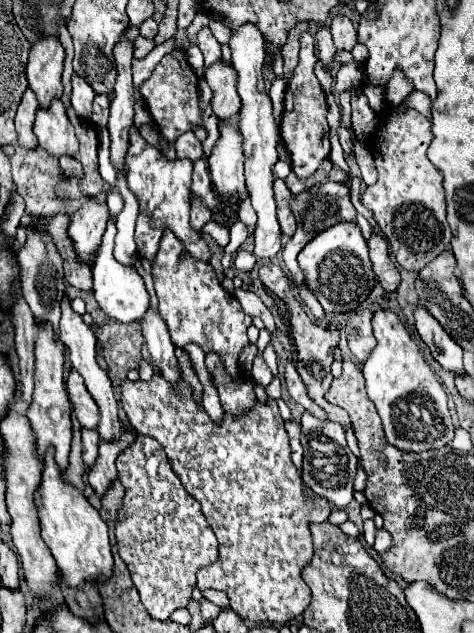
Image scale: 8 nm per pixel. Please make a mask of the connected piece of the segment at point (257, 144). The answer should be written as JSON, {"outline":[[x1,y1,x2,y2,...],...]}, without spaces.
{"outline":[[244,25,240,33,232,35,230,41,232,49,232,65,238,73,238,93,242,97,242,109,238,119,238,131,244,137,242,149,244,149,244,177,246,187,252,199,252,207,258,213,258,225,254,231,254,255,260,259,274,259,276,253,282,249,282,229,276,217,276,197,274,197,274,165,278,161,278,129,272,115,272,101,264,89,264,77,262,77,262,65,264,65,264,37,260,37,260,31,254,25]]}

